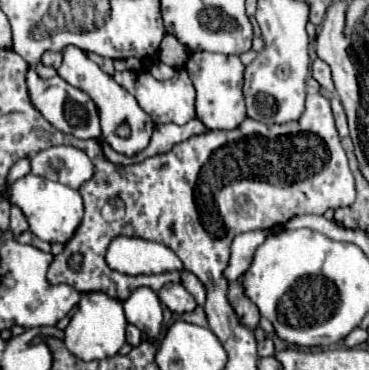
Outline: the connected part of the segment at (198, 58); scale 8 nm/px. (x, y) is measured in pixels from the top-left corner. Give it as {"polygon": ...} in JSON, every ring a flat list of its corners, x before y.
{"polygon":[[195,52,185,62,185,70,187,70,189,78,193,72,191,82,197,90,195,110,197,110,197,118,207,128,233,130,247,118,245,100,241,94,241,74,243,74,245,66,241,64,239,56,225,56,225,54,215,54,215,52]]}

